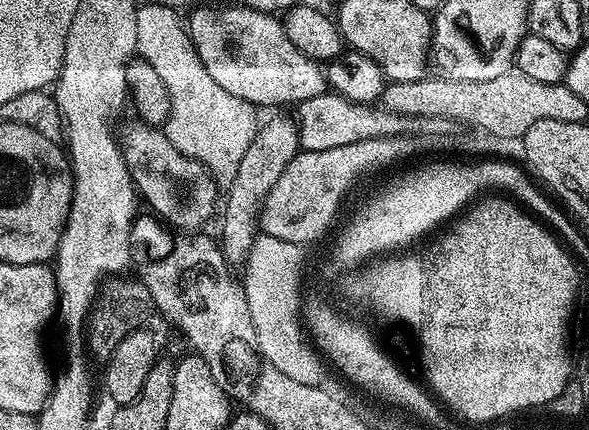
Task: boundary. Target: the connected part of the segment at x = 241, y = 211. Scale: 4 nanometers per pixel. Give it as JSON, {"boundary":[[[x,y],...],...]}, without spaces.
{"boundary":[[[294,117],[271,118],[264,126],[262,123],[262,125],[256,129],[253,140],[245,152],[245,157],[241,159],[241,164],[237,167],[235,181],[226,187],[225,198],[227,194],[227,203],[225,203],[224,206],[222,203],[221,206],[221,214],[223,210],[223,238],[221,237],[221,245],[228,266],[238,268],[238,266],[242,267],[244,263],[246,263],[247,257],[251,252],[251,246],[254,244],[261,230],[259,212],[263,208],[263,201],[269,196],[273,184],[277,184],[277,179],[281,177],[281,172],[285,172],[289,160],[293,160],[300,149],[299,127]]]}

